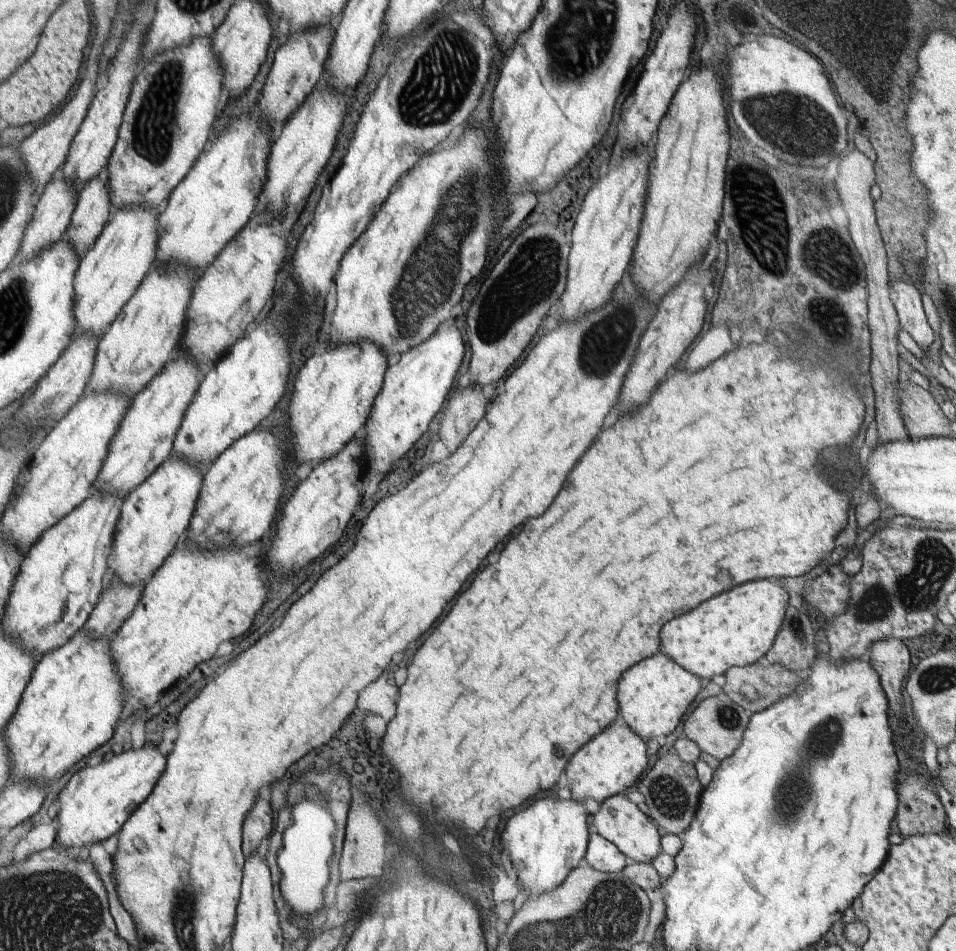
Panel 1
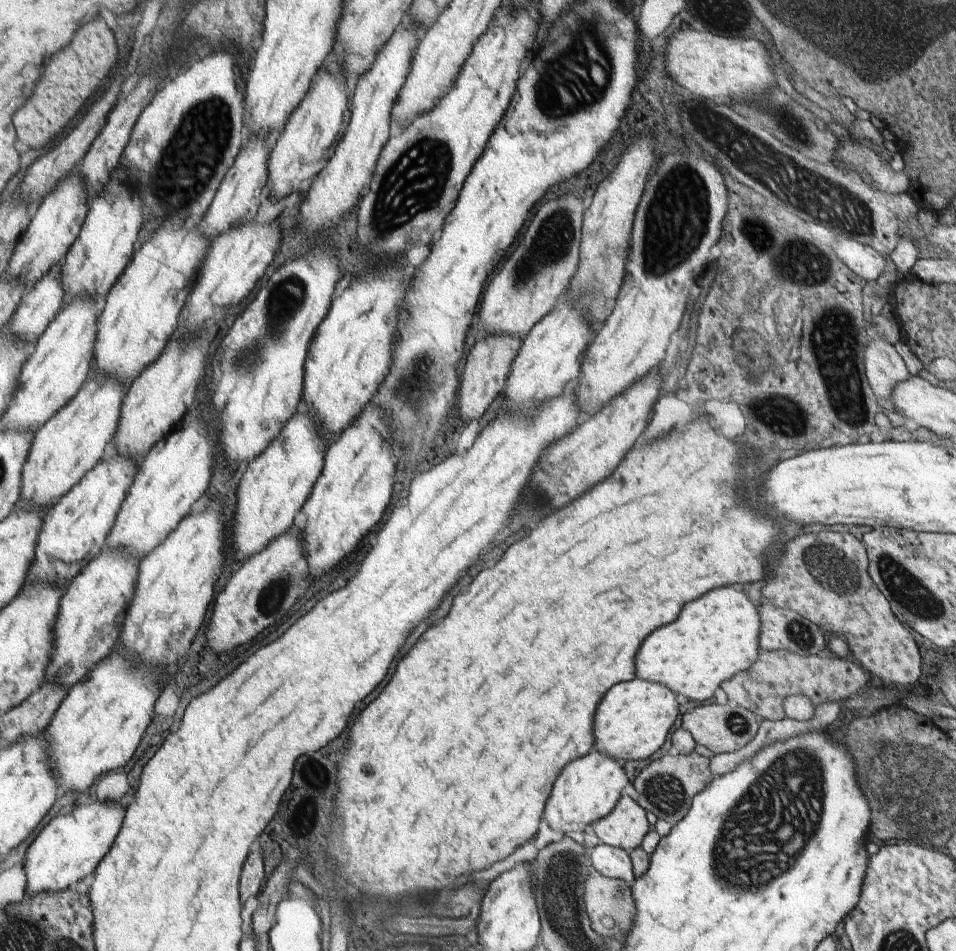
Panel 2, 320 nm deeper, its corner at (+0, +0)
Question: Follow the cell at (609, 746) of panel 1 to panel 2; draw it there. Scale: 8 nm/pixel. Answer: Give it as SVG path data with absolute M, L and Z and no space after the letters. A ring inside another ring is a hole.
M593 746L588 754L570 761L561 770L546 801L543 817L552 830L582 833L588 825L612 812L628 783L622 764Z

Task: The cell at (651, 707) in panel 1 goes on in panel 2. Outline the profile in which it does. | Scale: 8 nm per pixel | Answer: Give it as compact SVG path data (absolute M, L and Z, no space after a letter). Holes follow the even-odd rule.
M638 678L616 684L604 694L596 708L594 748L620 764L650 758L666 742L678 718L676 697L677 694L664 685Z

